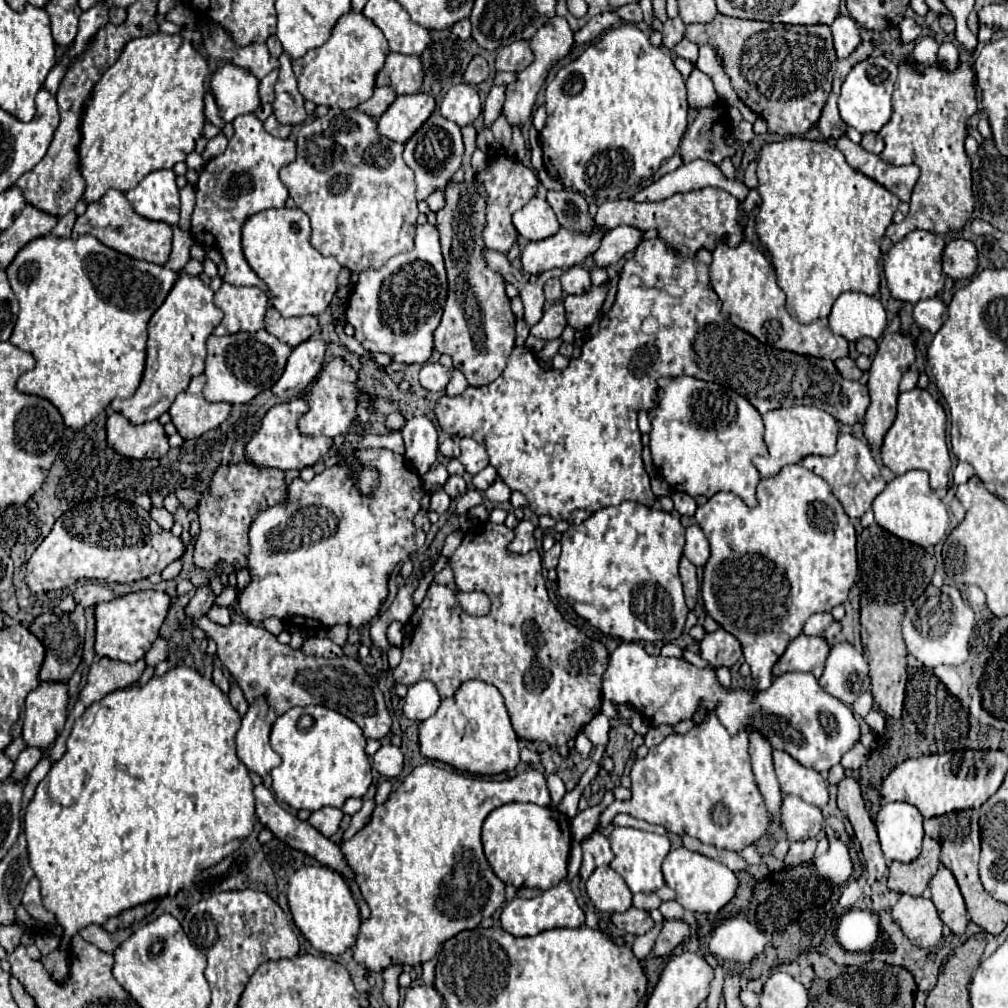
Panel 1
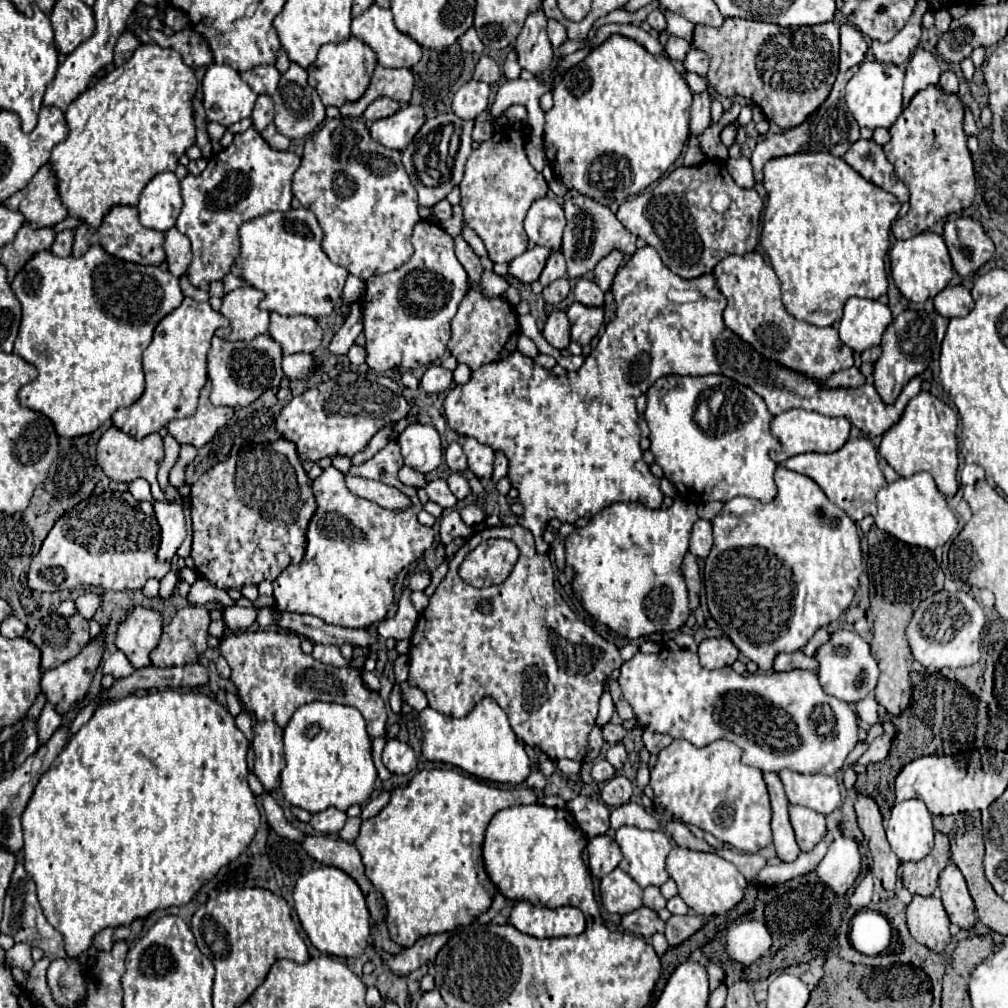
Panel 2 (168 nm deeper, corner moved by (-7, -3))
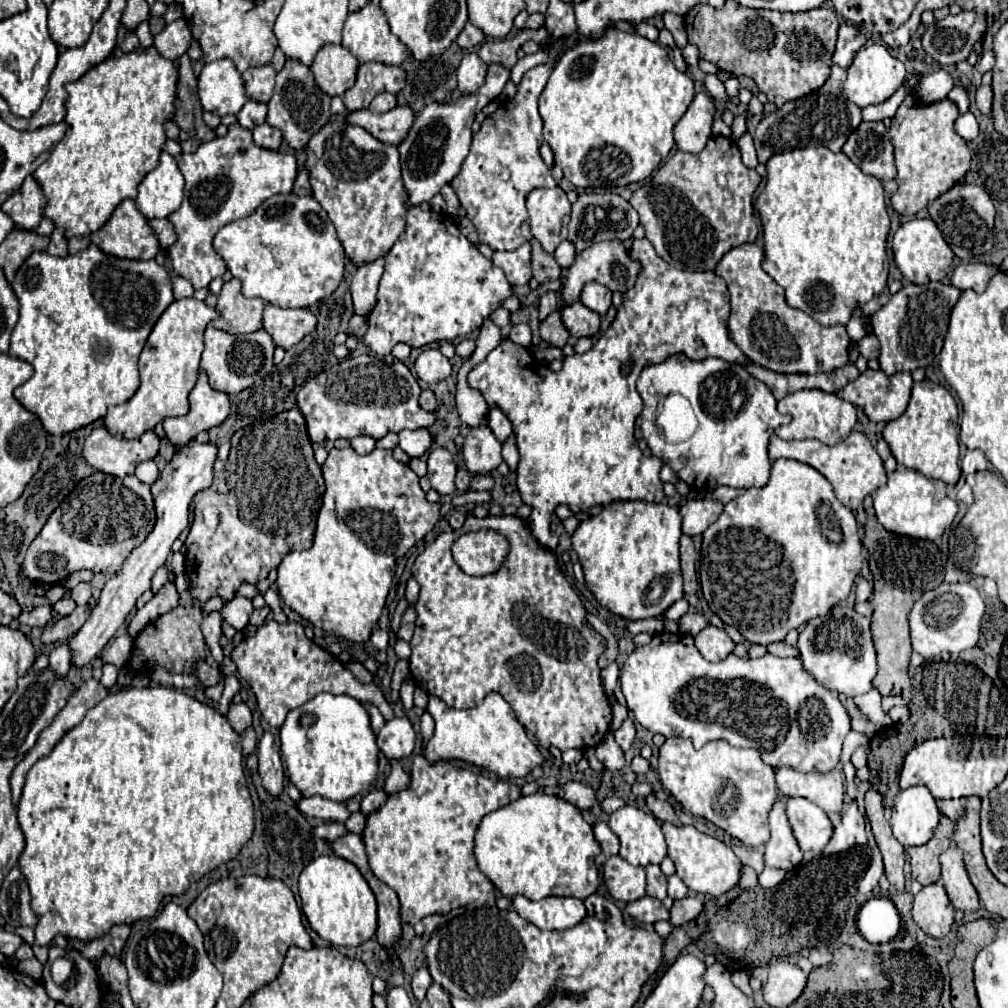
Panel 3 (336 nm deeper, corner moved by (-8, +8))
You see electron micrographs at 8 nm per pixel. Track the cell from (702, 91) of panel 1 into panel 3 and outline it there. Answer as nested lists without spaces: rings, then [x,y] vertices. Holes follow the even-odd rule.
[[[698,92],[688,106],[686,114],[674,126],[674,140],[678,150],[682,152],[698,152],[704,150],[706,142],[712,136],[716,106],[708,92]]]

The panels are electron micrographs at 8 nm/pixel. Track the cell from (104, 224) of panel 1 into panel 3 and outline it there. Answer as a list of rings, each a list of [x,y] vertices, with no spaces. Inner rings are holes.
[[[134,200],[120,202],[118,208],[112,212],[110,220],[98,232],[88,234],[84,238],[70,238],[68,250],[70,250],[70,254],[76,254],[90,244],[96,244],[106,254],[112,254],[118,258],[130,258],[130,260],[150,260],[160,252],[160,244],[158,244],[158,238],[150,226],[150,220],[136,208]]]

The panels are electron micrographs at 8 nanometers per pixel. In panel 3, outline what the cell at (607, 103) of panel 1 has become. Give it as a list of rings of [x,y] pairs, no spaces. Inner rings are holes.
[[[608,28],[602,38],[580,42],[560,56],[546,90],[540,94],[544,140],[554,152],[554,162],[564,170],[564,178],[576,188],[620,188],[648,178],[670,154],[674,148],[672,130],[692,98],[692,78],[674,68],[664,46],[638,34]]]

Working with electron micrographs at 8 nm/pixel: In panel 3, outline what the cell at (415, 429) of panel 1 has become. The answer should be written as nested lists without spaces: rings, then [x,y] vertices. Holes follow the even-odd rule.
[[[418,428],[418,430],[402,430],[398,446],[410,456],[410,458],[422,458],[430,446],[432,446],[432,434],[428,428]]]

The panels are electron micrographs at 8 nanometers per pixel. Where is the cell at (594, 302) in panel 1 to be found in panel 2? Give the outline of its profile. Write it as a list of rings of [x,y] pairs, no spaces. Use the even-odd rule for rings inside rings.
[[[573,303],[567,309],[567,317],[571,323],[571,341],[577,341],[579,345],[589,345],[603,325],[601,307],[585,307],[581,303]]]

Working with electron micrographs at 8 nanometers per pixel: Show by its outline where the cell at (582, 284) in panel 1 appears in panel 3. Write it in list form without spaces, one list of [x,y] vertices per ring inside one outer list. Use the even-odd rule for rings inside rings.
[[[588,282],[588,284],[582,288],[580,302],[582,302],[584,306],[588,306],[590,310],[598,312],[598,314],[606,314],[606,310],[608,310],[610,304],[612,304],[612,292],[606,290],[606,286],[602,286],[602,284],[598,284],[598,282]]]

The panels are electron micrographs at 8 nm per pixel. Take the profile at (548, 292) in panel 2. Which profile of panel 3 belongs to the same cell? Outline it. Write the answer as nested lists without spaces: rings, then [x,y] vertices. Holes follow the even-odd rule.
[[[532,240],[532,246],[534,246],[534,254],[532,254],[532,274],[534,274],[534,278],[540,284],[560,278],[562,268],[556,264],[556,260],[540,248],[538,240]]]

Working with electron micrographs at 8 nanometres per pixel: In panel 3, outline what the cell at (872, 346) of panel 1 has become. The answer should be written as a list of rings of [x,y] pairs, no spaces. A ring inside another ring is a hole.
[[[868,334],[866,338],[862,338],[858,342],[858,350],[860,354],[866,358],[866,360],[872,360],[872,358],[878,358],[880,354],[880,344],[878,344],[878,338],[874,334]]]

